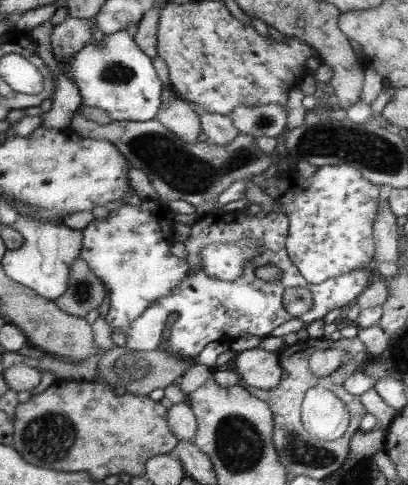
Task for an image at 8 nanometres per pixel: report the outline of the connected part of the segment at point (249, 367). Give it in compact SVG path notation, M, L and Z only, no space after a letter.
M258 347L239 353L230 367L241 378L242 384L253 386L260 390L270 390L277 387L281 382L281 376L283 376L279 353L266 352Z

